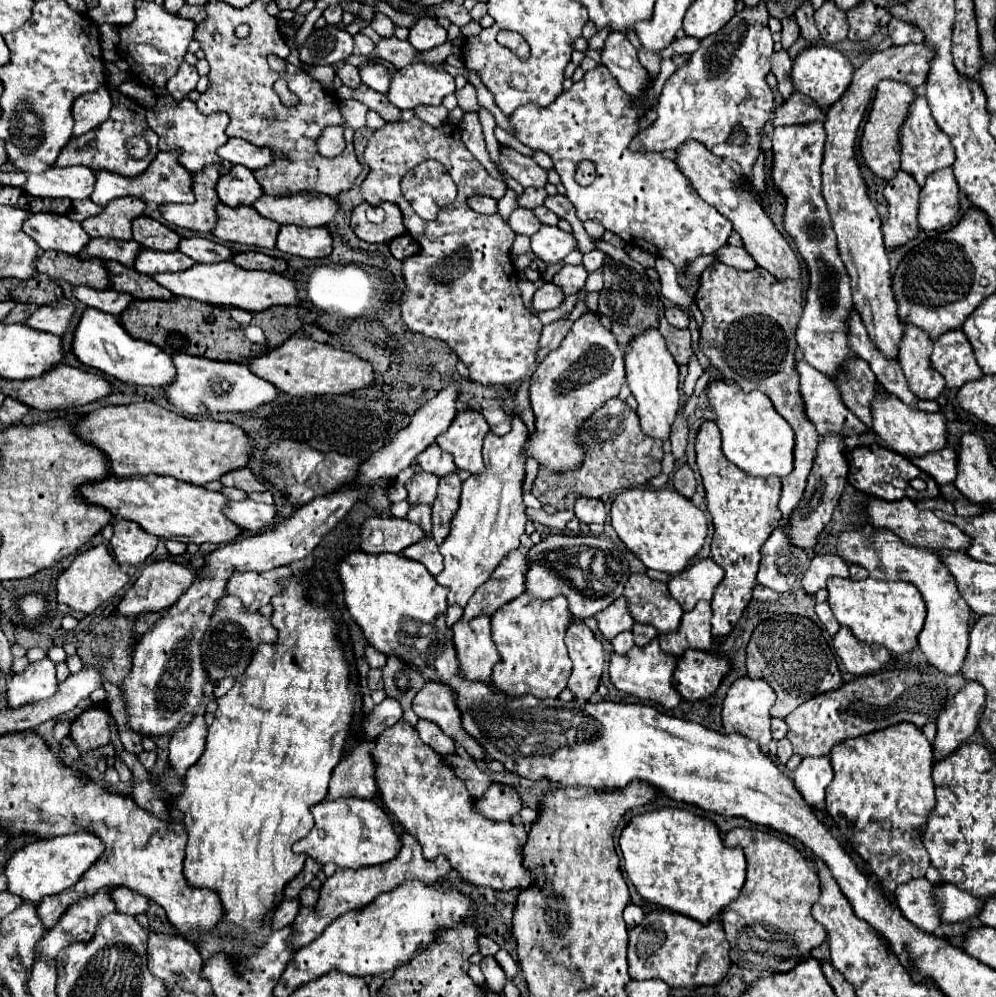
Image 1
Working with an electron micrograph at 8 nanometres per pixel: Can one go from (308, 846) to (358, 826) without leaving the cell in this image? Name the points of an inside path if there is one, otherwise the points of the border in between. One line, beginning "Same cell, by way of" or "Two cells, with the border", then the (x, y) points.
Same cell, by way of (338, 839)

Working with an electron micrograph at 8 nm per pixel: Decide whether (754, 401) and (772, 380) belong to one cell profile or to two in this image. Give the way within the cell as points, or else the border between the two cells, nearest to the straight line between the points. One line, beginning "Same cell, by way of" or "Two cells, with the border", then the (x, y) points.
Two cells, with the border (722, 379), (728, 383), (737, 384), (746, 393), (753, 390), (764, 392), (773, 403), (773, 406), (775, 406), (775, 410), (791, 424), (795, 438)

